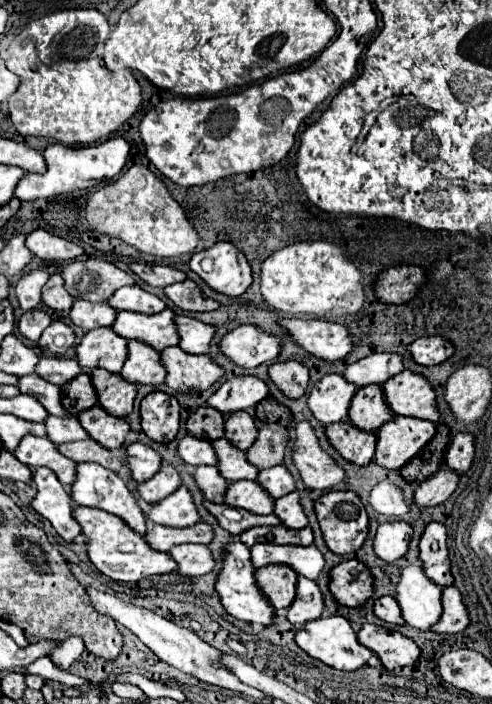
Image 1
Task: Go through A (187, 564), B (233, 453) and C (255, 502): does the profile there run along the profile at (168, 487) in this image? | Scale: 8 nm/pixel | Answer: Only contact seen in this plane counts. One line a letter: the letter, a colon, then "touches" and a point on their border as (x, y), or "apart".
A: apart
B: apart
C: apart

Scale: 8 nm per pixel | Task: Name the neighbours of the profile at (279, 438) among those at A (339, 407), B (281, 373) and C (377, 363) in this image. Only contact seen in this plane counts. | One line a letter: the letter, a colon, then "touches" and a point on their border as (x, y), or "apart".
A: apart
B: apart
C: apart

